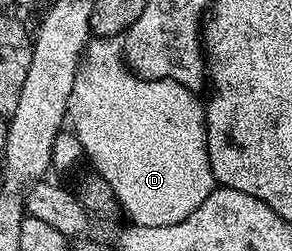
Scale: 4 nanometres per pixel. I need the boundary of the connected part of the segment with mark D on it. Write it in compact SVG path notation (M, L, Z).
M97 41L90 42L85 49L85 54L81 56L81 63L77 66L75 73L75 85L71 85L71 97L69 98L68 122L71 124L71 130L74 135L79 137L81 149L84 158L93 162L96 174L113 191L113 198L129 214L128 222L138 227L154 227L155 225L171 225L175 221L183 221L183 217L191 217L203 201L212 193L215 180L213 170L209 164L209 154L207 153L207 133L205 132L205 107L197 100L198 96L194 92L188 91L181 83L176 83L174 79L142 79L140 75L134 75L130 72L128 66L123 62L122 56L117 55L105 45Z

